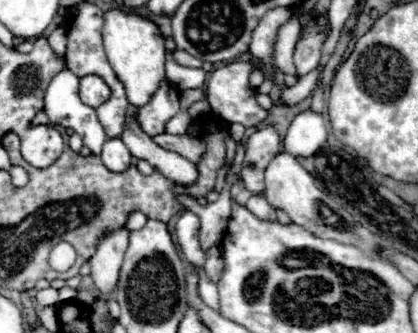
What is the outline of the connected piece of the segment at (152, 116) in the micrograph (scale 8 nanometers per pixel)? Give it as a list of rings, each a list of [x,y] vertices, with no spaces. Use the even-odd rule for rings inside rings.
[[[164,79],[156,89],[156,95],[144,105],[144,109],[138,109],[134,113],[134,119],[146,135],[156,137],[164,133],[164,125],[178,113],[178,109],[180,91],[174,85],[170,85],[168,79]]]

